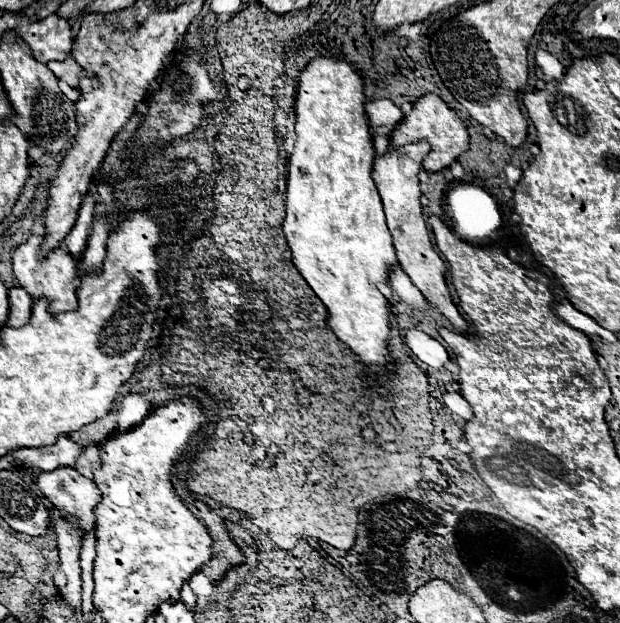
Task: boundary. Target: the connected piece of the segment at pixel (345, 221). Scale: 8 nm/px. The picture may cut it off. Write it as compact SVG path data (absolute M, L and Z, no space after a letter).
M314 58L300 74L300 84L298 84L298 96L296 96L296 144L294 150L288 158L288 182L286 182L286 218L282 222L282 230L292 254L292 264L298 268L302 278L308 282L308 286L314 290L314 294L322 300L322 304L328 310L326 324L332 332L338 334L338 340L348 346L348 350L364 362L364 366L376 366L376 368L386 368L388 366L388 336L390 336L390 304L386 298L380 294L378 284L386 282L390 272L396 266L396 256L394 256L394 246L392 246L392 236L386 228L386 218L382 210L382 200L380 194L370 178L372 172L372 160L374 160L374 148L372 148L372 138L368 130L368 122L364 118L364 84L362 78L354 72L354 68L344 60L344 58Z

